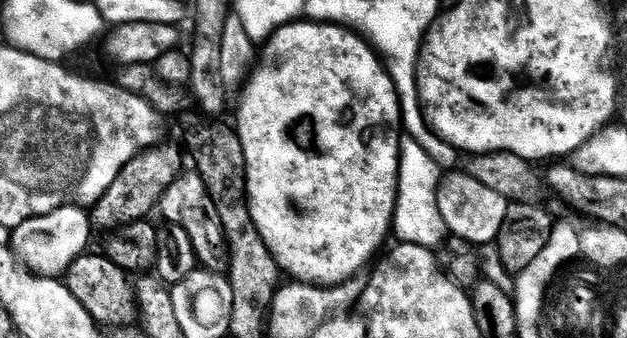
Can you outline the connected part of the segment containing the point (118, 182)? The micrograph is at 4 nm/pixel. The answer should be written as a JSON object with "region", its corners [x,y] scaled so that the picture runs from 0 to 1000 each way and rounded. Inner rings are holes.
{"region":[[[254,438],[238,441],[212,470],[155,589],[158,598],[153,615],[144,627],[145,657],[155,683],[179,686],[219,651],[231,648],[239,636],[236,630],[258,568],[258,544],[279,541],[284,521],[281,503],[290,491],[290,456],[281,438]]]}

